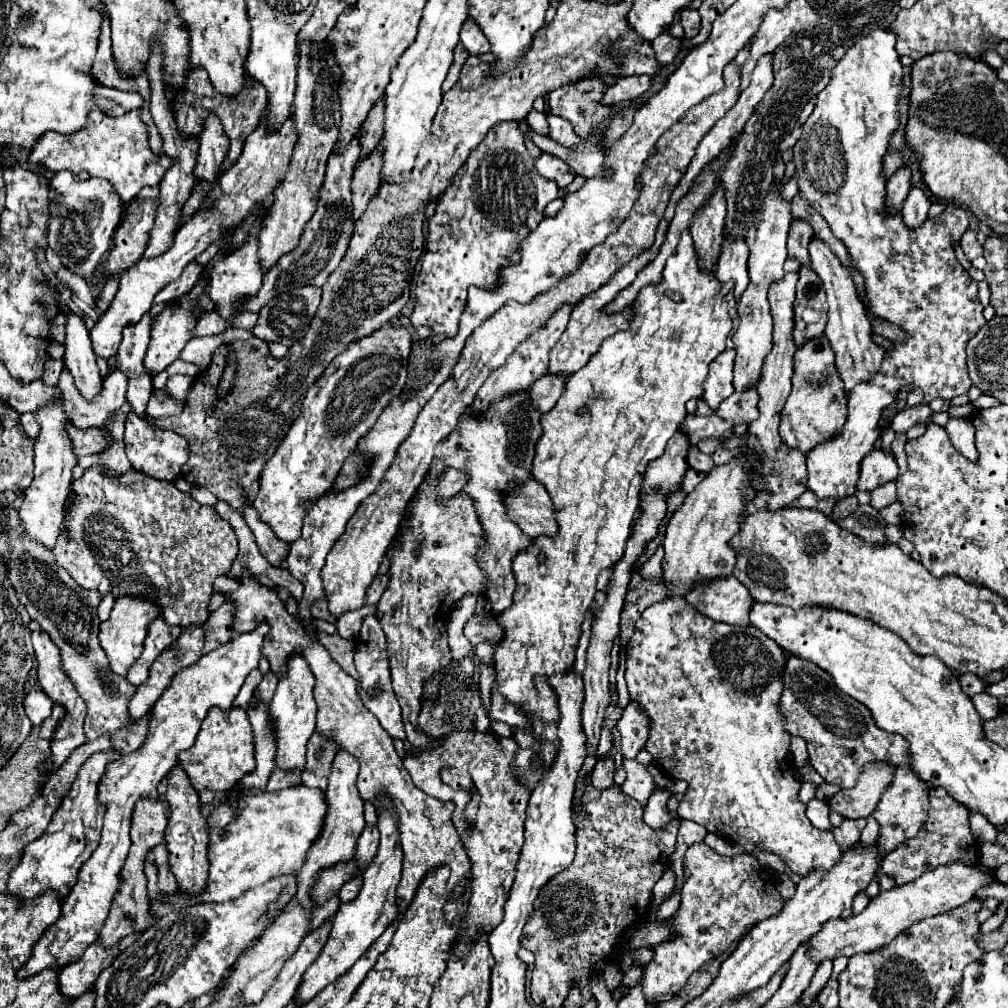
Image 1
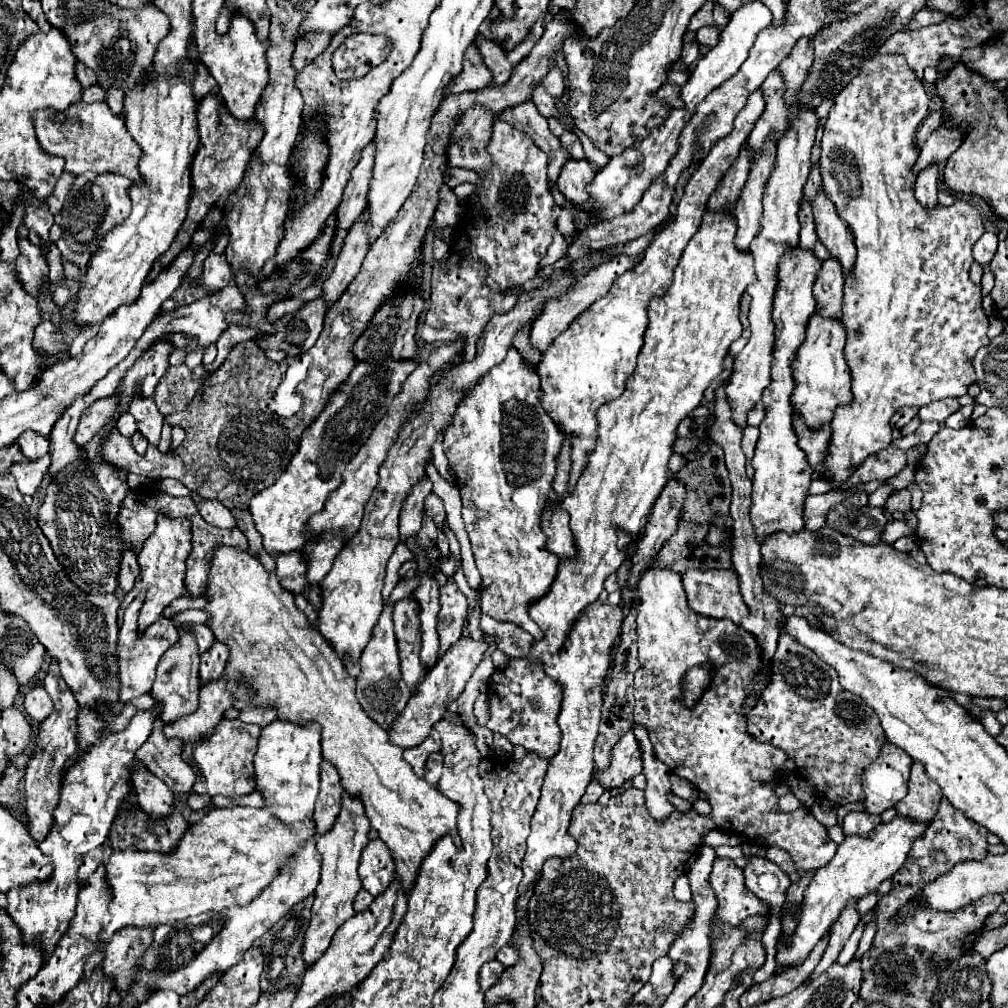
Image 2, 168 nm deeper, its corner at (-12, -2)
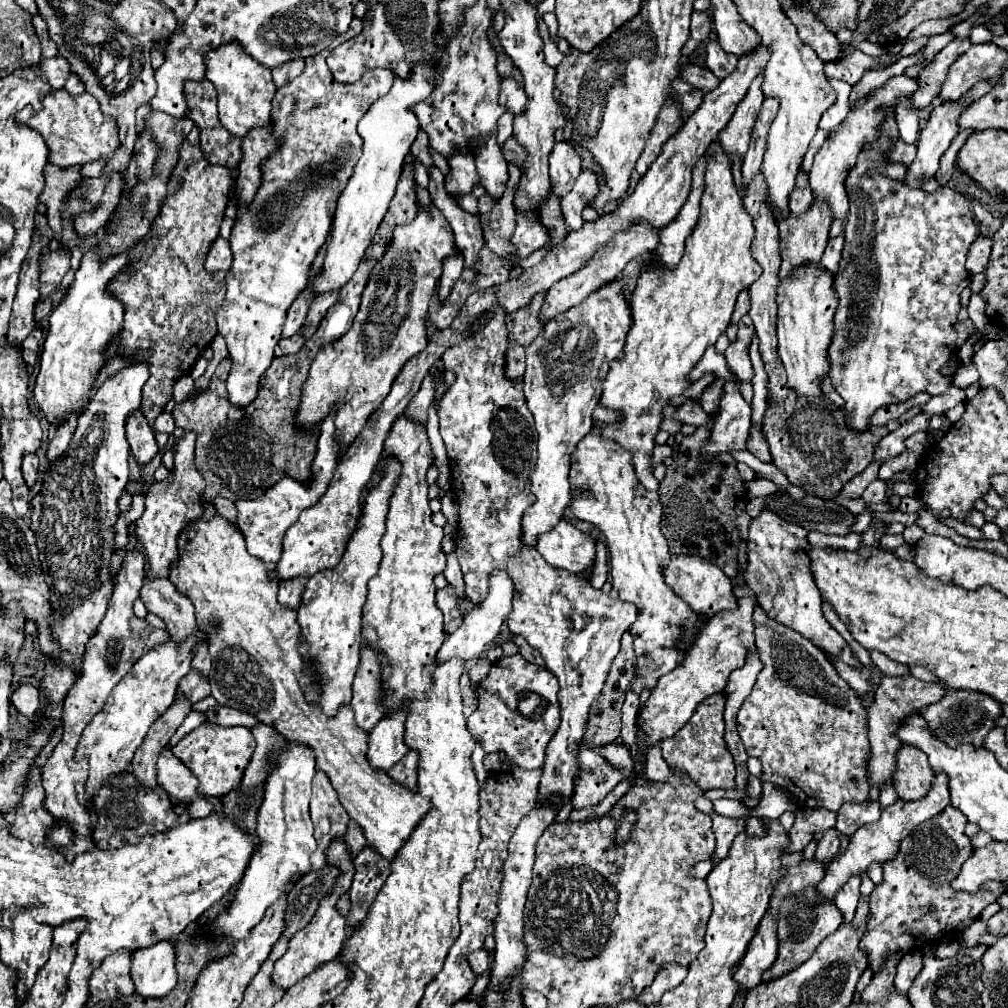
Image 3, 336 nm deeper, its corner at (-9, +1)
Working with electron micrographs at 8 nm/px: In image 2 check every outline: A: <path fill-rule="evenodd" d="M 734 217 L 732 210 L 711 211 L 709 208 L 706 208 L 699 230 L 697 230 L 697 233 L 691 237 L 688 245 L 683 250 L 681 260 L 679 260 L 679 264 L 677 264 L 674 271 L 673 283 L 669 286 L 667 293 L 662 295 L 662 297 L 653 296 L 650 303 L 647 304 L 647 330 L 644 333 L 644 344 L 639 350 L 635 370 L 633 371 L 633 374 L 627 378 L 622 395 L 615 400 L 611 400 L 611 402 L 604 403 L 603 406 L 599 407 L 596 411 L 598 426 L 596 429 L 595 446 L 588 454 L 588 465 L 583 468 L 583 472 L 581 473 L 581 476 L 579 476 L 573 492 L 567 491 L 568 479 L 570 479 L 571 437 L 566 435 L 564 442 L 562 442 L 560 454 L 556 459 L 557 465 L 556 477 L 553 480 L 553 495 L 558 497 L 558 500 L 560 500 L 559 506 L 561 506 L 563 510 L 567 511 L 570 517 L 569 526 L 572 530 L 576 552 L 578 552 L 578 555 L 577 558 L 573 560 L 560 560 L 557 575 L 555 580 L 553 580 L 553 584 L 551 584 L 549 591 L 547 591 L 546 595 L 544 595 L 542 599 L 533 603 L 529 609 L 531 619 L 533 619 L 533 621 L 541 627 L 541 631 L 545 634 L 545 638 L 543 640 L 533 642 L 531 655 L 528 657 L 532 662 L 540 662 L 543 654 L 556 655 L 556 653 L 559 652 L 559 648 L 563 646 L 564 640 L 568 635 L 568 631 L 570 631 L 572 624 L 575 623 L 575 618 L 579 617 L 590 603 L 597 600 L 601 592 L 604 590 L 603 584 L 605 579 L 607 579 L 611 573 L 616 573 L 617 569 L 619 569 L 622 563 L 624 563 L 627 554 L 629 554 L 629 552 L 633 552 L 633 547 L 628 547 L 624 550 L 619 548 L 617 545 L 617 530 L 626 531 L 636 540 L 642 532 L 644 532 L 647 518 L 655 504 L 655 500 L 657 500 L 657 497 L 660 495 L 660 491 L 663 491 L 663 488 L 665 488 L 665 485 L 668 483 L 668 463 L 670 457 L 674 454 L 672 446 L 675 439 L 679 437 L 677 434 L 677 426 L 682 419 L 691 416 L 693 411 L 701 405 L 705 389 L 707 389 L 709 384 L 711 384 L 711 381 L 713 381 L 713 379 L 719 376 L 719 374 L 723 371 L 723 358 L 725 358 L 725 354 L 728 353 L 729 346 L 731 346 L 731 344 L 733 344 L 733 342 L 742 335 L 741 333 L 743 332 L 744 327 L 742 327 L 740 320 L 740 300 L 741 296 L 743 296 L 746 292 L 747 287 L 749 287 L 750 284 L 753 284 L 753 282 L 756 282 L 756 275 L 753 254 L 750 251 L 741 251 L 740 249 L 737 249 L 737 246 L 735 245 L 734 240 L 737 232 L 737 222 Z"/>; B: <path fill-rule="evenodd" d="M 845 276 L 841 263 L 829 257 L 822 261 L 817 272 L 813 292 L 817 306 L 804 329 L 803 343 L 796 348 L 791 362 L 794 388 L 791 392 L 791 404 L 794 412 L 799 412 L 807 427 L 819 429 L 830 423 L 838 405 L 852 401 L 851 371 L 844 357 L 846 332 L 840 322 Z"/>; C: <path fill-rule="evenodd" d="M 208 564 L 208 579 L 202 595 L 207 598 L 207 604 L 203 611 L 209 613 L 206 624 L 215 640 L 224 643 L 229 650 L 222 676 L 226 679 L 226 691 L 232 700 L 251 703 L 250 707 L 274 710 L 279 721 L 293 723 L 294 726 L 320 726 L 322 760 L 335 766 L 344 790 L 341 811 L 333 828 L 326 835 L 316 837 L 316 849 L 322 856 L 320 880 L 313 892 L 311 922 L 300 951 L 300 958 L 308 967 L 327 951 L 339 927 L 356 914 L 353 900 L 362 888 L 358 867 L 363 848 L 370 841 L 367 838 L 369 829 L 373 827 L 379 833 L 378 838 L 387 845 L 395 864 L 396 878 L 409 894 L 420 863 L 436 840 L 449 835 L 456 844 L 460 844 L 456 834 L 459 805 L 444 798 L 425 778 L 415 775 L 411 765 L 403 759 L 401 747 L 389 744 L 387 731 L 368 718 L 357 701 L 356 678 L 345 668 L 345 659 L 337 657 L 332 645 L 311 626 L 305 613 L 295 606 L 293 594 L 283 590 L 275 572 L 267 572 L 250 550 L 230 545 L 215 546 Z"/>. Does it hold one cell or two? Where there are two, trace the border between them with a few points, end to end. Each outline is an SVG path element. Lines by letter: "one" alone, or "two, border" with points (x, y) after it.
A: one
B: two, border (816, 308), (823, 316), (839, 320)
C: two, border (344, 792), (356, 798), (362, 804), (363, 813), (371, 827)

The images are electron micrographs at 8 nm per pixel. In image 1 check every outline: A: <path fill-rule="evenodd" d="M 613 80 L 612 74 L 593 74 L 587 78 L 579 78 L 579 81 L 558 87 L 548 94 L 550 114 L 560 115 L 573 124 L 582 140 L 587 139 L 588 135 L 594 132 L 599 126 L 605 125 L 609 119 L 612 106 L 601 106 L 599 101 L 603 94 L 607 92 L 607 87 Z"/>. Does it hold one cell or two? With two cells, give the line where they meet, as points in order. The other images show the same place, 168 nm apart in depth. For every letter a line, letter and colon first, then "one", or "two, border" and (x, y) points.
A: one

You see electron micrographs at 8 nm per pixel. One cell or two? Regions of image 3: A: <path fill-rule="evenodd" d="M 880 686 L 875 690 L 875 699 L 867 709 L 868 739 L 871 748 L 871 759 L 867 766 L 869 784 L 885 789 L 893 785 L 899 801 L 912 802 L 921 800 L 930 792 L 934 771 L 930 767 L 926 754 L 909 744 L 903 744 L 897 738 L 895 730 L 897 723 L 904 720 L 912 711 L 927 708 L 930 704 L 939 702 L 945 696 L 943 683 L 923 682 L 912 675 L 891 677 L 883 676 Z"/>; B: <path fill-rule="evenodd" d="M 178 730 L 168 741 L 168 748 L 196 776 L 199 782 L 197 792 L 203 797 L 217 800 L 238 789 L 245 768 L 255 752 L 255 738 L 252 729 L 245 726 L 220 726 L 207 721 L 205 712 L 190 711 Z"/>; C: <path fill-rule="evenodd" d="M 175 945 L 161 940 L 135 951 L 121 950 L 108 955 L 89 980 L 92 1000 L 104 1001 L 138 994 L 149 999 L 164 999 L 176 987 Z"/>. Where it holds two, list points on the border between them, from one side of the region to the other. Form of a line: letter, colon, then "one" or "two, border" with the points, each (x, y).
A: two, border (902, 742), (896, 753), (896, 768), (892, 774), (893, 784)
B: two, border (207, 722), (192, 729), (172, 749)
C: two, border (133, 951), (129, 970), (135, 992)

